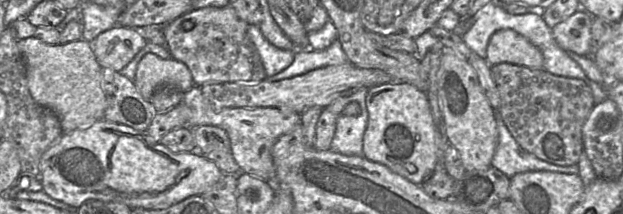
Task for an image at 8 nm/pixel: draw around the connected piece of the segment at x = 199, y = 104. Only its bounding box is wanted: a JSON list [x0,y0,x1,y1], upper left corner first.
[182,85,301,183]

